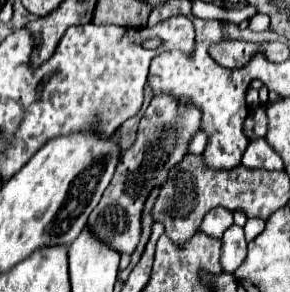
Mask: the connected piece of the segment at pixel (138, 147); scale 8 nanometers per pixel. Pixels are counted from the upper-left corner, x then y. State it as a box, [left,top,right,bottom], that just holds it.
[89,94,201,254]

